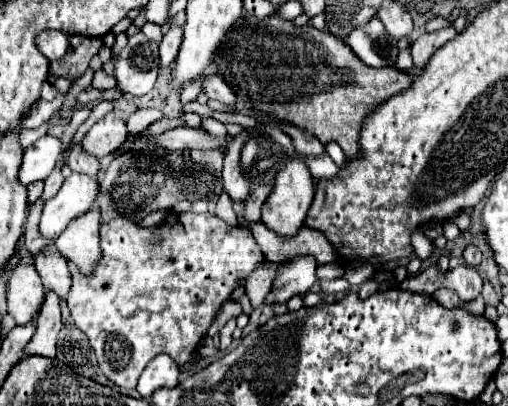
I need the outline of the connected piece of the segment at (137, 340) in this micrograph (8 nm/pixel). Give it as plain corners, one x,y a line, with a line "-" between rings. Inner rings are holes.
168,213
158,225
154,227
142,227
136,221
128,219
128,217
116,217
110,223
104,223
100,227
100,245
102,245
102,261
98,263
98,273
94,273
94,277
78,277
78,273
72,273
74,281
72,281
72,291
70,291
70,301
68,301
68,309
70,315
76,323
76,327
90,339
90,347
96,353
98,365
104,371
106,377
110,377
110,381
114,381
116,385
124,387
124,389
134,389
138,385
138,377
142,373
142,369
148,365
150,359
154,359
160,353
170,355
178,365
184,365
192,353
196,351
196,347
200,345
200,341
204,339
210,323
214,321
216,311
220,309
220,305
224,301
230,299
232,291
236,287
240,287
240,283
246,283
248,275
264,263
264,255
254,239
254,235
244,229
244,227
232,227
228,223
224,223
222,219
218,219
212,213
204,213
204,215
196,215
196,213

